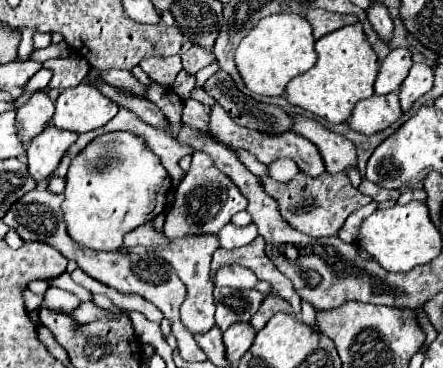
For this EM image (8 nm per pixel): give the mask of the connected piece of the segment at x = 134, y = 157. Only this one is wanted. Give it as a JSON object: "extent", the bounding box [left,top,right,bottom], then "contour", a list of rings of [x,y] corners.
{"extent":[64,130,170,250],"contour":[[[126,130],[94,138],[72,158],[64,190],[64,222],[74,242],[92,250],[118,250],[126,232],[154,218],[158,192],[170,190],[170,176],[142,136]]]}

